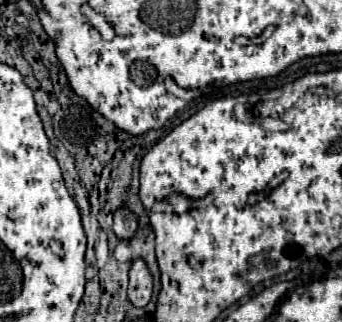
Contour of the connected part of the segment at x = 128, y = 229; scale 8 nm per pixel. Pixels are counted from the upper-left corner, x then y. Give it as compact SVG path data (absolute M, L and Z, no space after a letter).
M121 205L117 211L115 211L115 217L113 217L113 233L121 239L121 241L129 241L135 231L139 227L139 219L137 215L127 207L127 205Z

